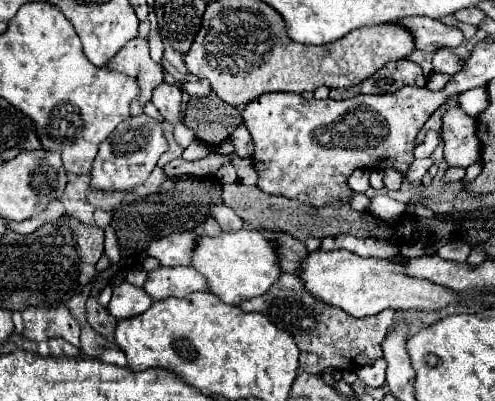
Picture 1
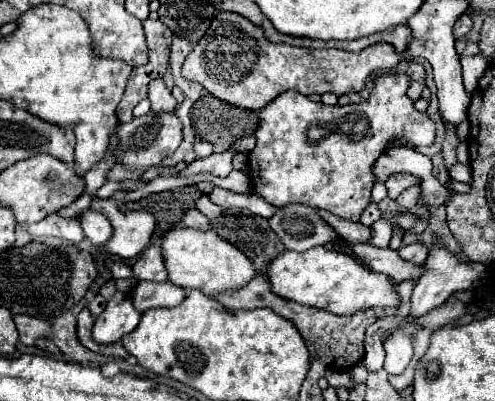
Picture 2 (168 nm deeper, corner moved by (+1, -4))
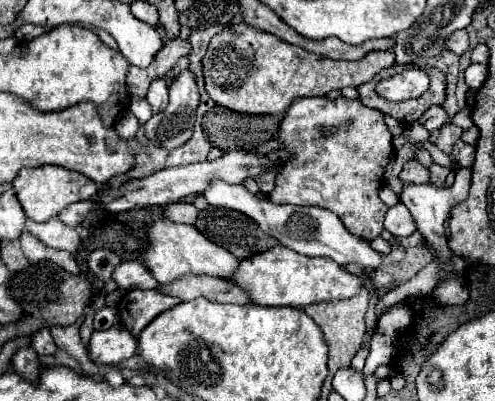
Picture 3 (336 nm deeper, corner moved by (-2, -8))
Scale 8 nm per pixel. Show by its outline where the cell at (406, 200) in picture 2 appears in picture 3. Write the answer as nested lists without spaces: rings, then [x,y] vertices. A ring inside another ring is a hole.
[[[400,202],[392,208],[388,208],[386,218],[384,218],[384,228],[392,234],[392,236],[400,236],[400,238],[408,238],[416,232],[416,222],[412,218],[412,214],[408,212],[408,208]]]

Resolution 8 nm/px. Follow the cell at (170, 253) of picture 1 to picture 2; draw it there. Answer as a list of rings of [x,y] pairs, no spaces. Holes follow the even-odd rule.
[[[149,244],[133,264],[133,274],[137,280],[153,280],[163,282],[167,280],[167,268],[161,252],[161,244]]]

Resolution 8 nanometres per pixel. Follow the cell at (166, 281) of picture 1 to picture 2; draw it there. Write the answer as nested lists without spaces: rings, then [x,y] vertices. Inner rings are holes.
[[[141,280],[131,292],[131,300],[135,308],[139,308],[141,312],[151,308],[173,308],[179,306],[181,300],[185,300],[185,290],[181,286],[175,286],[171,280],[165,282]]]

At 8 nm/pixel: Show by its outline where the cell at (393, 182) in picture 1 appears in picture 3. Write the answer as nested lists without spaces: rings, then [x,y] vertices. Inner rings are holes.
[[[410,160],[404,164],[404,168],[400,172],[400,180],[402,182],[414,182],[414,184],[428,184],[430,172],[418,160]]]

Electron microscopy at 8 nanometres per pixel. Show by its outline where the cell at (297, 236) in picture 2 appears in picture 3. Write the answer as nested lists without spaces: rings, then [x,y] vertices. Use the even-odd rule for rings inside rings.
[[[210,180],[208,188],[202,192],[202,196],[206,198],[206,202],[210,206],[222,206],[222,208],[230,208],[230,210],[238,210],[246,216],[250,216],[266,234],[274,236],[282,246],[304,254],[304,256],[322,256],[322,258],[330,258],[334,262],[338,262],[340,266],[346,266],[350,262],[360,264],[368,270],[376,270],[382,266],[382,258],[384,254],[378,254],[370,248],[368,242],[360,240],[358,236],[352,236],[342,222],[338,220],[338,216],[334,216],[334,212],[318,208],[318,206],[278,206],[270,200],[260,200],[258,196],[250,194],[244,186],[234,186],[228,184],[224,180]]]

